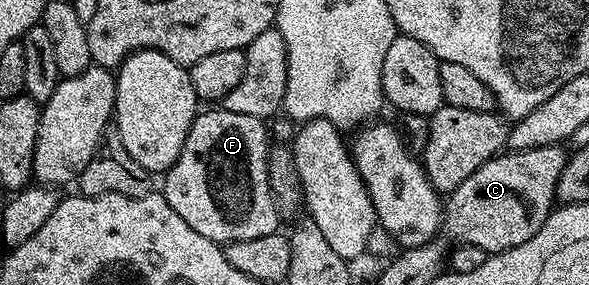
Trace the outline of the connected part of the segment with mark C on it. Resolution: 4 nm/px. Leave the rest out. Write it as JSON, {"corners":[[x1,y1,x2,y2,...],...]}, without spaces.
{"corners":[[545,146,524,152,507,150,482,164,446,197,442,205,442,235,447,235,452,245,480,247,488,254,504,252,513,246,521,246,521,242,529,242,529,238,541,230,556,207,557,178,561,178,561,170,567,165,568,158,568,153,563,150,559,146]]}

